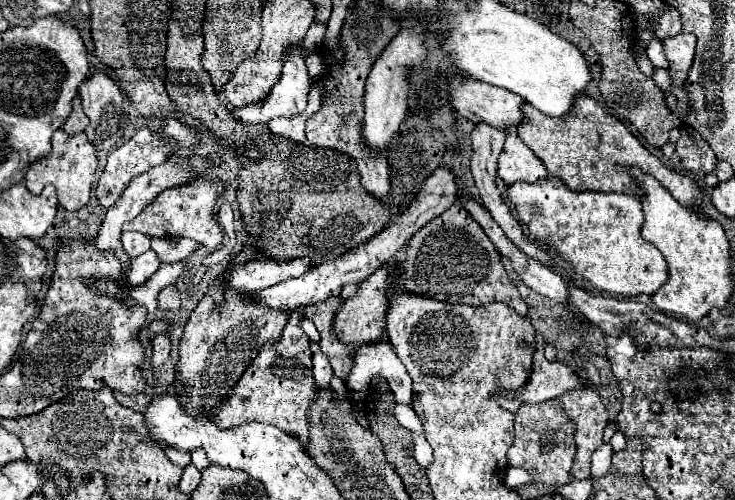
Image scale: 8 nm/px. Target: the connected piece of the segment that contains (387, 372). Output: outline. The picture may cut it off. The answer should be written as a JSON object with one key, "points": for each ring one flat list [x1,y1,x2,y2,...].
{"points":[[388,342,380,344,368,344,362,346,354,358,354,366,346,378,346,388,352,404,360,404,366,394,366,384,372,376,380,374,388,380,390,390,394,394,394,400,398,404,412,406,412,378,408,376,406,368,398,360,396,352]]}

